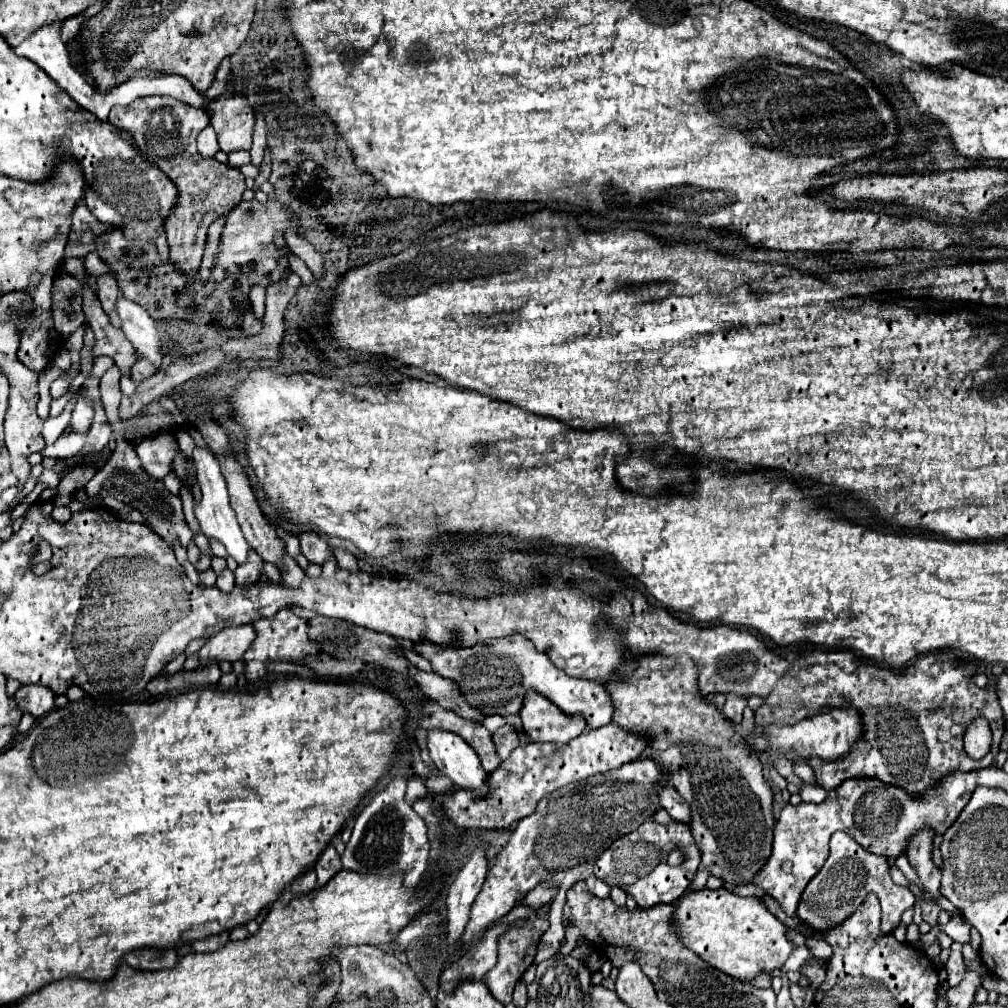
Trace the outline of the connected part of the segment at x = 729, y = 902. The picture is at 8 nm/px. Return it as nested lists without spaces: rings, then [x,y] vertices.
[[[703,888],[683,894],[675,902],[671,922],[683,946],[713,968],[739,980],[753,980],[759,972],[771,974],[793,952],[793,942],[785,936],[785,926],[767,910],[761,898],[741,898],[725,888]]]

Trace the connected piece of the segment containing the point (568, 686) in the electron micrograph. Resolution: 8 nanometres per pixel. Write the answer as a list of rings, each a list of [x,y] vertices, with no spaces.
[[[521,634],[489,640],[469,648],[437,648],[429,640],[415,642],[413,648],[419,656],[431,662],[433,672],[437,672],[443,678],[451,678],[459,686],[465,700],[473,708],[483,710],[483,714],[487,716],[499,714],[509,718],[511,714],[517,714],[523,706],[525,692],[533,688],[539,694],[547,696],[551,702],[555,702],[565,714],[583,714],[583,718],[587,720],[587,728],[599,728],[611,722],[613,704],[607,698],[607,690],[603,688],[603,684],[567,676],[547,658],[547,654],[537,652],[533,642]]]

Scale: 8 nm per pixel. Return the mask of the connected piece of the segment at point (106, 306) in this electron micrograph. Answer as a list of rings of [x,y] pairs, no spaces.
[[[103,274],[103,276],[99,276],[97,284],[99,284],[97,298],[99,298],[99,302],[103,304],[103,310],[109,314],[111,324],[113,324],[115,328],[121,328],[121,320],[119,320],[117,310],[115,310],[115,302],[117,302],[117,296],[119,296],[117,282],[113,280],[111,274]]]

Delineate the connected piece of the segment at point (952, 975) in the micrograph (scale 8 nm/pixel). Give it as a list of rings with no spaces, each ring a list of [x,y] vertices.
[[[953,942],[951,946],[951,956],[945,964],[947,970],[947,982],[949,986],[957,986],[957,982],[961,982],[961,978],[965,976],[965,964],[963,964],[963,956],[961,956],[961,944]]]

